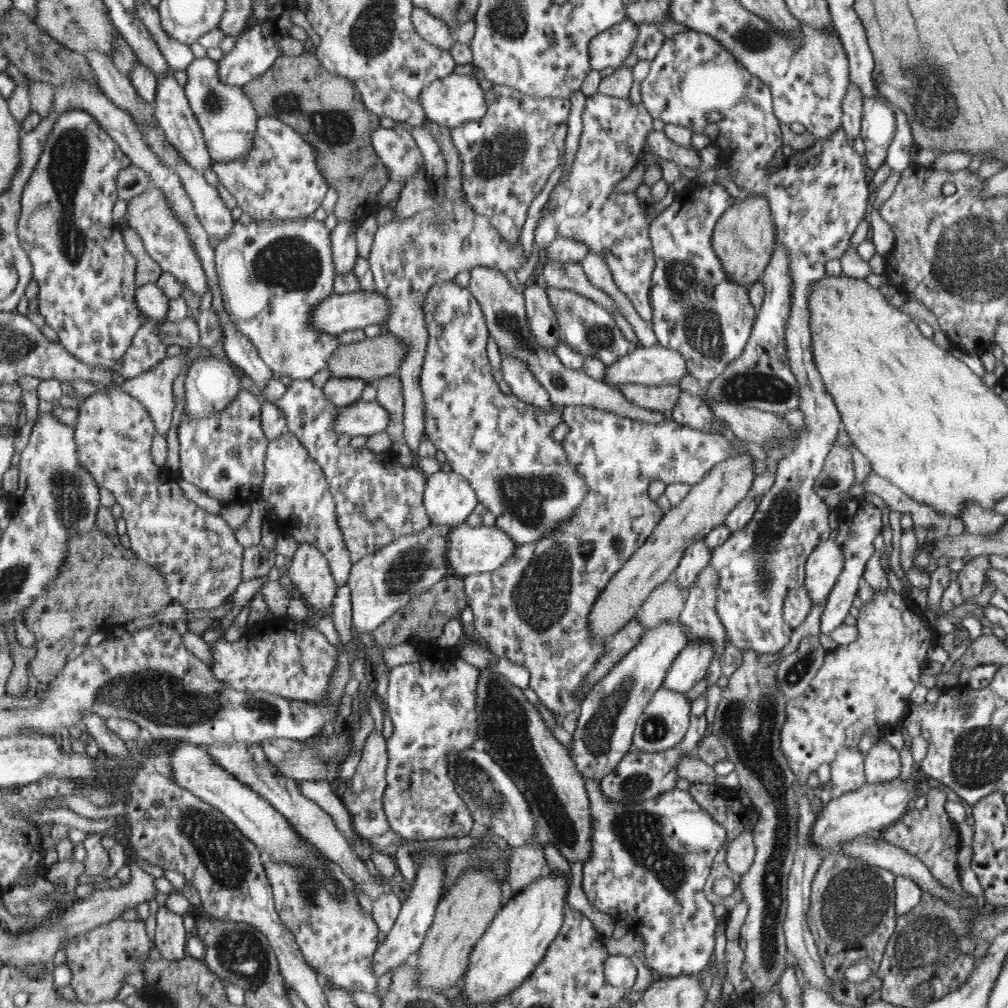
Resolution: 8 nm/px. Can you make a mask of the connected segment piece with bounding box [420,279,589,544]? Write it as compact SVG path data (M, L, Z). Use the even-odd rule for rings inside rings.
M454 279L432 285L424 301L422 310L425 311L425 324L429 331L429 342L426 346L424 364L420 373L420 388L422 396L424 396L424 412L426 412L424 413L424 435L438 451L446 455L447 469L460 474L460 476L464 476L469 486L476 492L477 499L496 516L495 525L504 530L512 538L512 542L516 544L530 543L546 537L548 533L552 533L554 527L560 527L562 523L566 523L572 517L574 509L584 502L585 494L588 494L589 491L588 486L585 484L585 478L582 478L582 474L576 473L575 467L572 467L568 459L566 459L566 454L561 444L554 443L550 438L550 433L557 424L563 422L563 407L555 405L548 412L544 412L544 410L540 410L540 408L524 402L524 400L521 400L516 395L506 396L506 394L502 394L502 390L498 388L498 384L492 380L492 374L490 374L492 366L490 366L488 352L486 352L489 328L486 328L486 322L484 322L484 312L480 310L480 303L478 303L477 298L474 297L474 294L472 294L472 291L468 287L459 286Z

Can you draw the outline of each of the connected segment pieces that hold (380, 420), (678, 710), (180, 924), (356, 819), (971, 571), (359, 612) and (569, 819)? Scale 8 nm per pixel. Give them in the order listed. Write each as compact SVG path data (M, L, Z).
M360 398L349 405L338 407L338 414L331 423L331 430L334 430L338 437L370 437L385 432L389 426L389 416L390 412L382 408L376 400L364 402Z
M661 687L653 696L641 718L638 718L636 732L633 734L634 749L652 754L670 750L682 742L689 728L691 712L690 703L680 692Z
M165 906L159 908L156 914L155 948L161 956L170 963L182 961L187 945L186 928L184 928L183 916L169 912Z
M372 729L369 733L361 755L360 762L350 780L352 786L342 794L341 800L352 817L352 828L362 839L382 836L390 830L386 813L383 809L383 794L386 790L386 769L387 769L387 741L382 731Z
M989 555L973 557L958 573L958 585L964 602L973 600L982 592L986 572L991 568Z
M431 523L426 530L422 530L418 534L402 536L396 541L390 542L390 545L378 550L377 553L371 553L368 557L353 564L347 585L350 587L351 604L353 606L353 632L358 641L360 641L359 635L362 632L372 633L378 627L384 625L394 613L410 604L412 598L421 596L432 585L438 584L444 577L452 575L448 562L448 536L452 528L452 526L434 526Z
M489 667L480 670L476 697L476 713L478 713L478 732L476 733L480 736L480 746L490 751L494 762L508 773L529 802L531 812L537 820L536 829L542 836L542 840L555 846L571 864L590 860L590 854L592 854L590 836L592 836L594 817L590 811L590 798L588 798L585 779L574 768L574 762L568 756L568 750L550 734L550 730L542 722L534 704L530 704L524 698L522 688L514 686L509 679L496 674Z

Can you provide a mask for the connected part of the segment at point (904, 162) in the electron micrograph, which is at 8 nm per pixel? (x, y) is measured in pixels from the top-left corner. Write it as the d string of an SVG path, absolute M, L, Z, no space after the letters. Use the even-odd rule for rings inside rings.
M896 109L895 119L897 122L895 135L893 136L892 142L887 150L886 164L890 166L891 170L899 172L906 172L913 168L912 166L912 144L914 142L914 137L912 137L912 130L914 129L910 121L908 120L908 115L902 113L902 110Z

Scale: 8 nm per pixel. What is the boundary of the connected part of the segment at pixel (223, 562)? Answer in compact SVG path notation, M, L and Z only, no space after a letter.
M116 386L110 390L100 389L86 397L77 416L75 439L79 446L79 462L97 480L98 486L109 490L116 499L115 509L126 521L126 533L134 555L164 576L170 598L188 611L213 609L225 604L242 578L242 546L222 517L220 528L216 526L214 530L214 516L184 496L175 474L154 464L151 452L155 423L146 406Z

